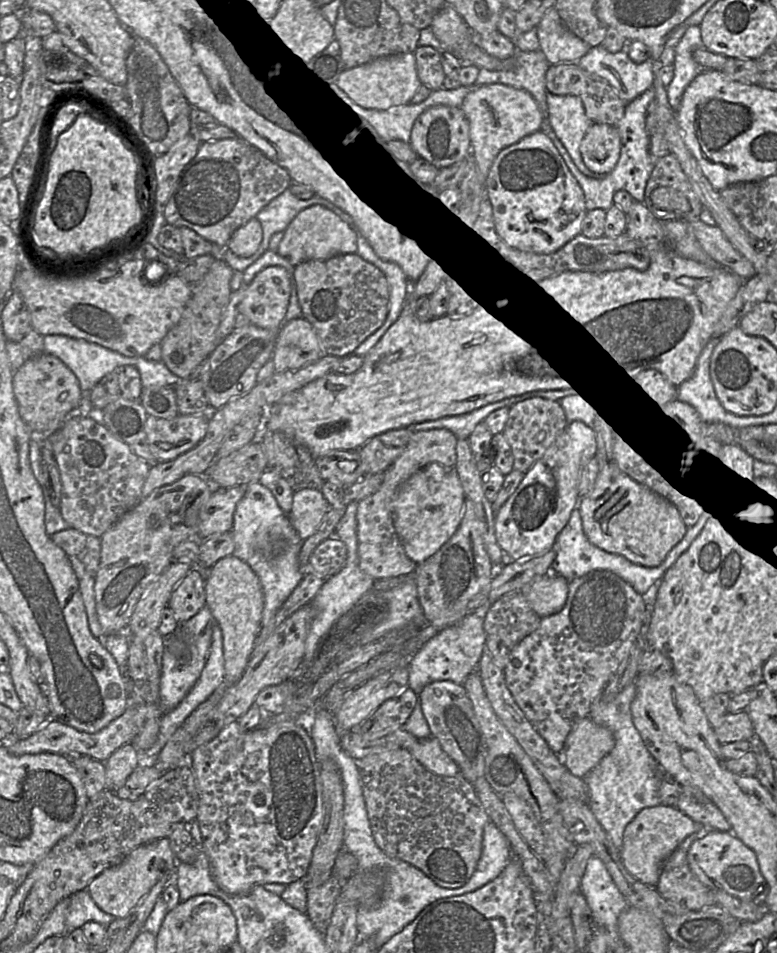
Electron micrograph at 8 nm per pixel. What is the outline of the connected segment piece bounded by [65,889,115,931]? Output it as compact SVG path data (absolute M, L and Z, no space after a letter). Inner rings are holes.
M88 890L77 891L68 897L65 914L67 931L73 931L89 921L98 922L105 927L115 919L112 915L102 911L91 898Z

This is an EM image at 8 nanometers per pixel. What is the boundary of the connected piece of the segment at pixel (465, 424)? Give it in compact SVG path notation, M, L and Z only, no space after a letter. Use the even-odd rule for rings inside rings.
M500 400L481 407L466 414L447 416L437 420L425 421L409 425L406 429L411 432L418 432L430 429L447 429L451 431L457 439L469 439L475 427L485 421L485 419L497 409L511 407L510 402Z

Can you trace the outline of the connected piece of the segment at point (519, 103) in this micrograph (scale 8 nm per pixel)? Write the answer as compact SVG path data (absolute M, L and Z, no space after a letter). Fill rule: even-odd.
M503 84L475 87L466 95L460 109L469 124L469 157L472 157L483 185L496 156L525 136L539 131L543 121L542 112L530 93Z

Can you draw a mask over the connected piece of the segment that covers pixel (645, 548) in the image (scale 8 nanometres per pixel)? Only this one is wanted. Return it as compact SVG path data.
M597 421L594 431L599 472L591 493L580 498L578 503L585 535L595 546L622 555L633 563L647 567L659 566L670 550L683 539L688 526L684 523L678 508L670 500L634 481L619 469L614 456L615 432L610 423Z

